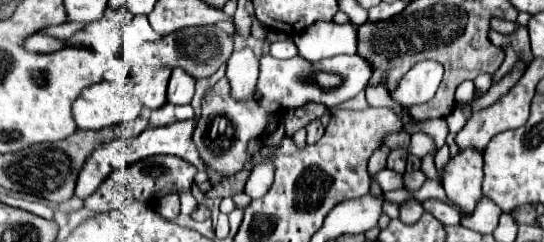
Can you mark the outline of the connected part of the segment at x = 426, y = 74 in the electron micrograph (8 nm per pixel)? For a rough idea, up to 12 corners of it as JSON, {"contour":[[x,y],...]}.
{"contour":[[420,61],[390,97],[402,105],[434,97],[442,65]]}

